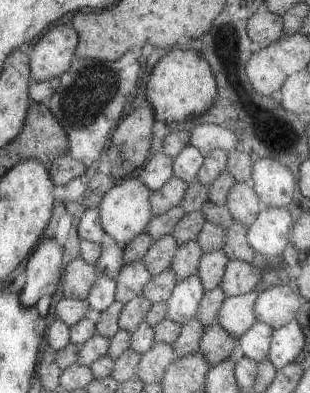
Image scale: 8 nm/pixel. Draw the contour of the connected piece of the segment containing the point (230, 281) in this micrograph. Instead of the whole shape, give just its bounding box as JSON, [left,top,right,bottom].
[219,259,262,297]

